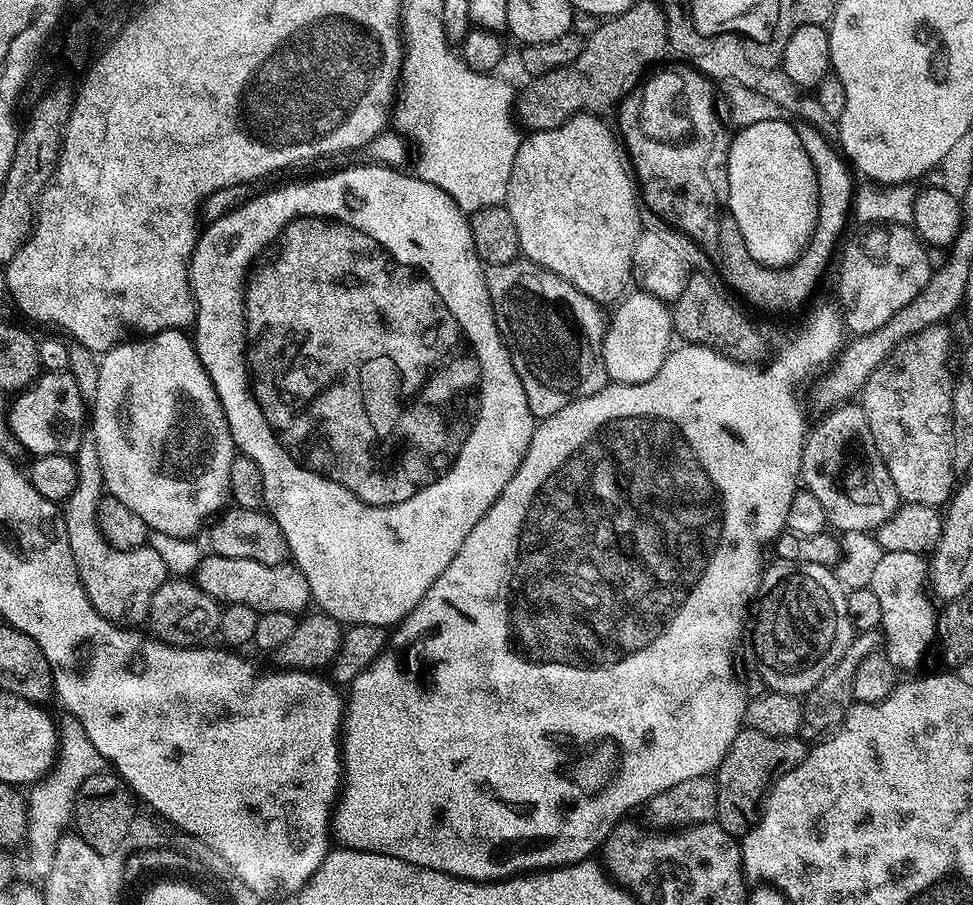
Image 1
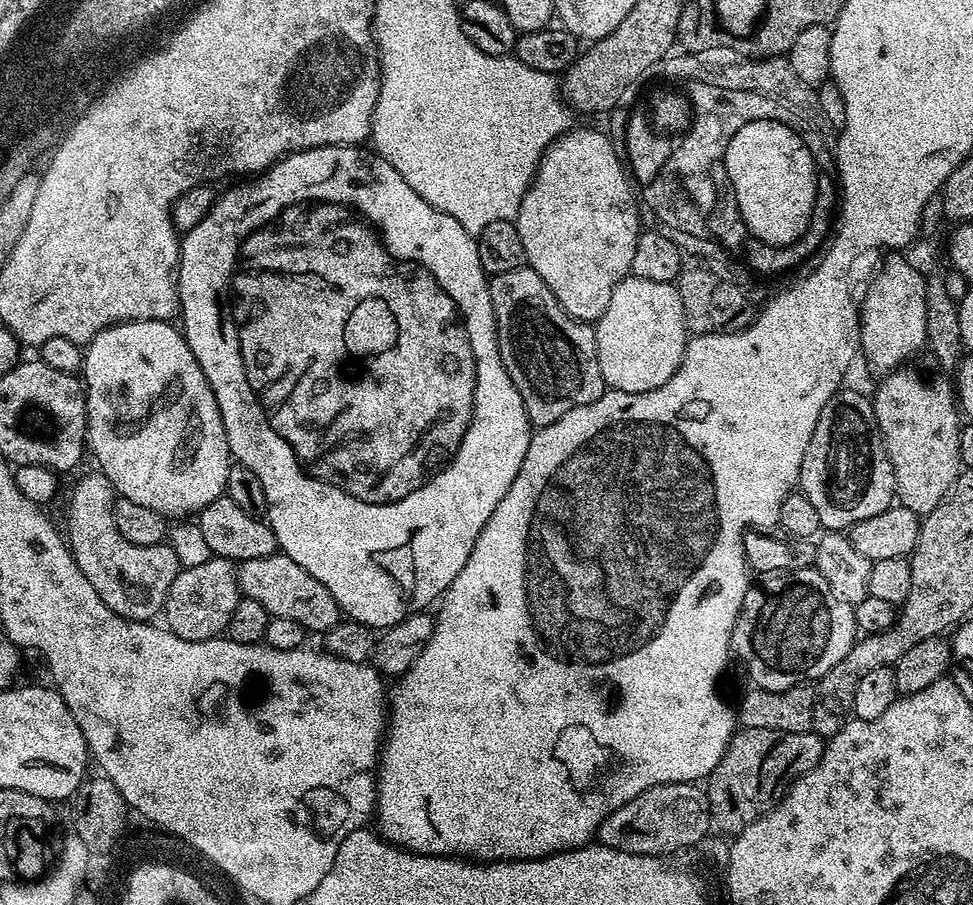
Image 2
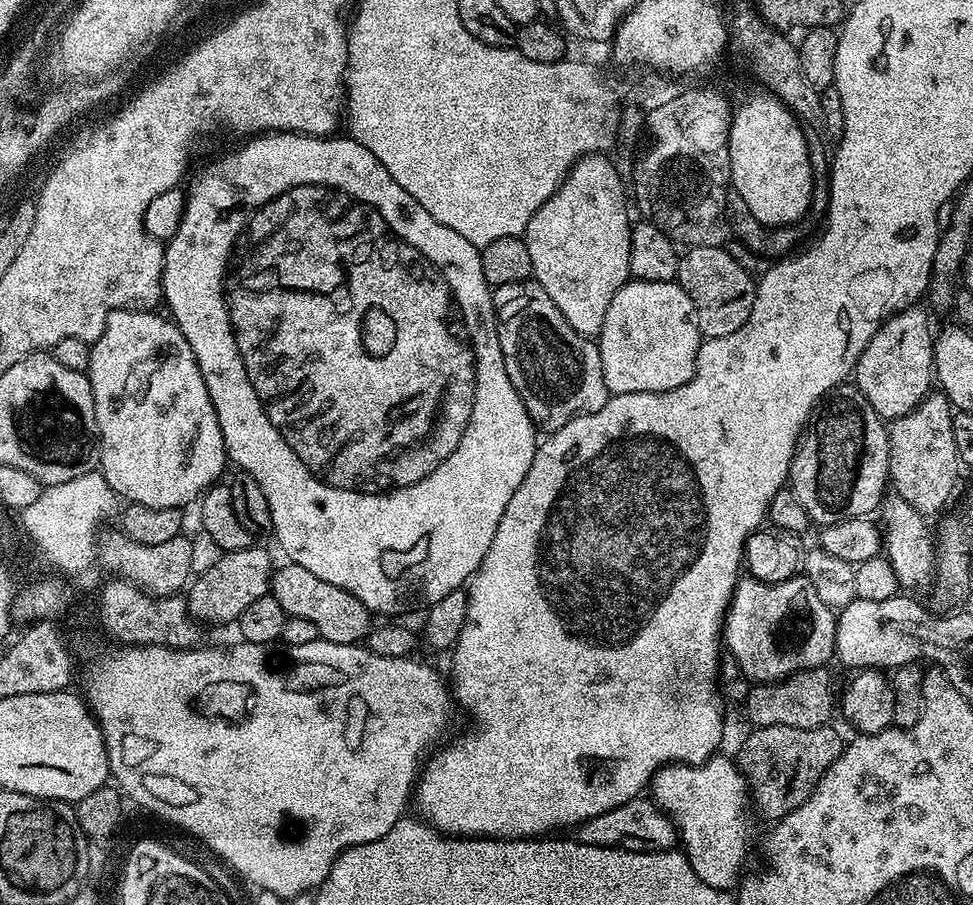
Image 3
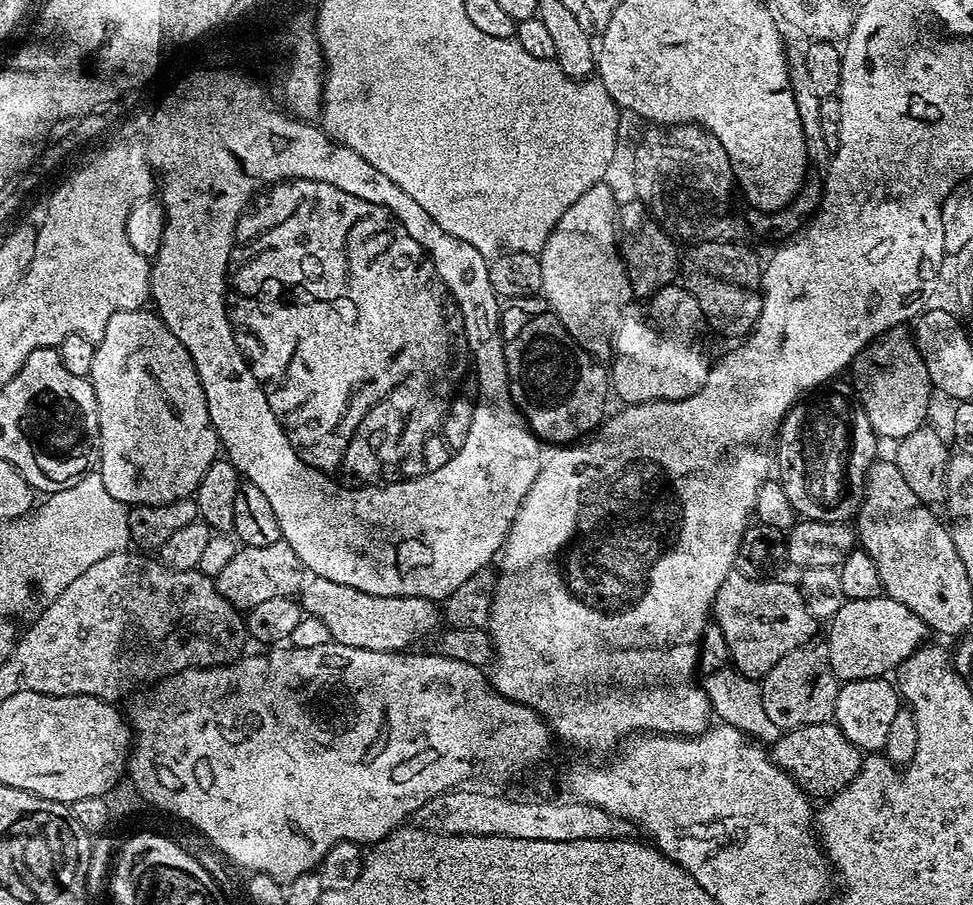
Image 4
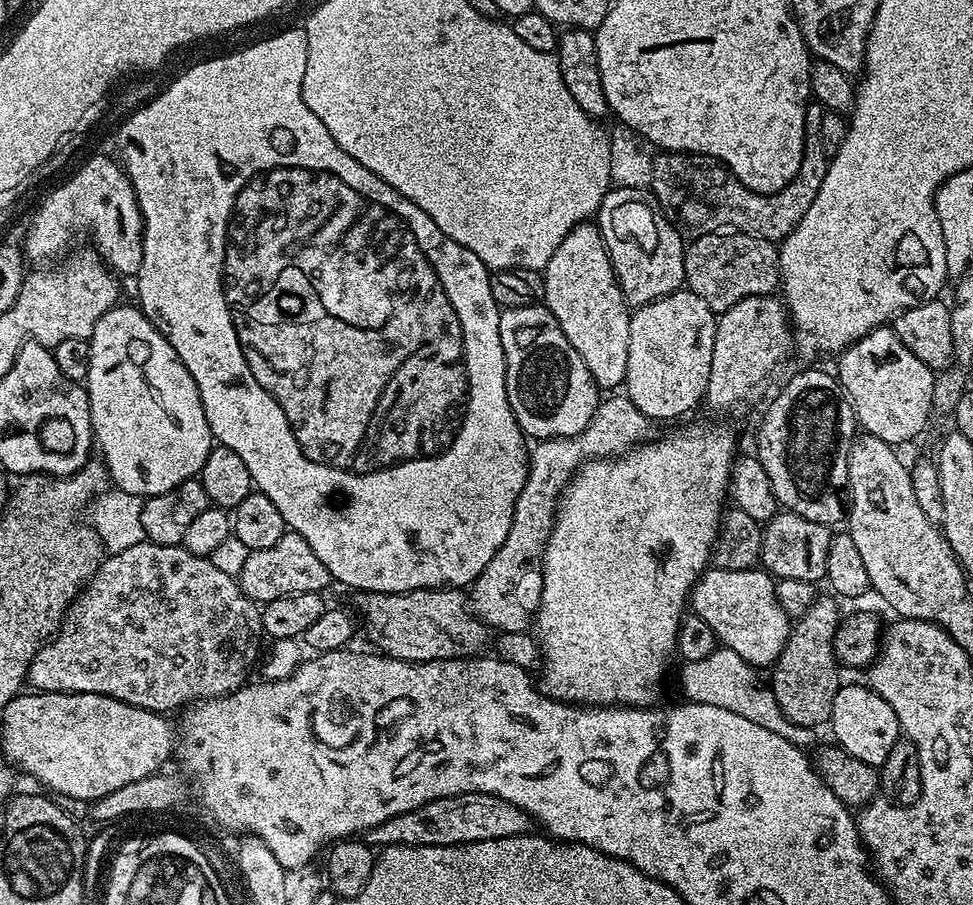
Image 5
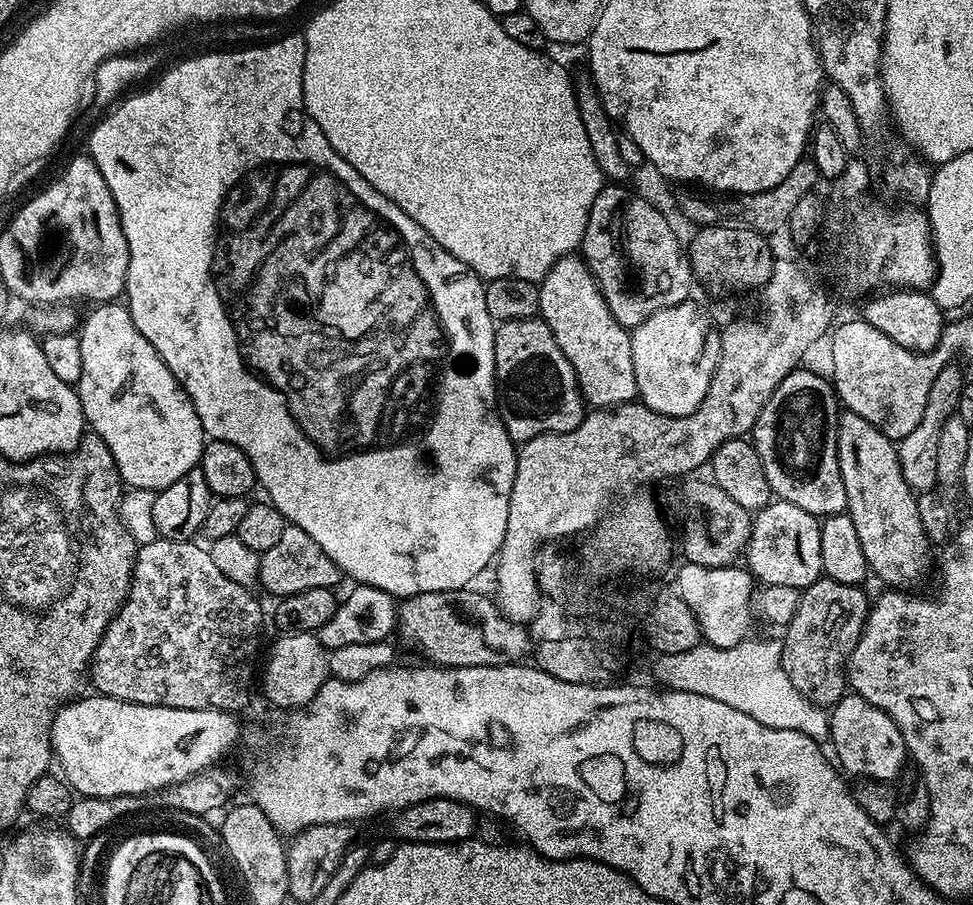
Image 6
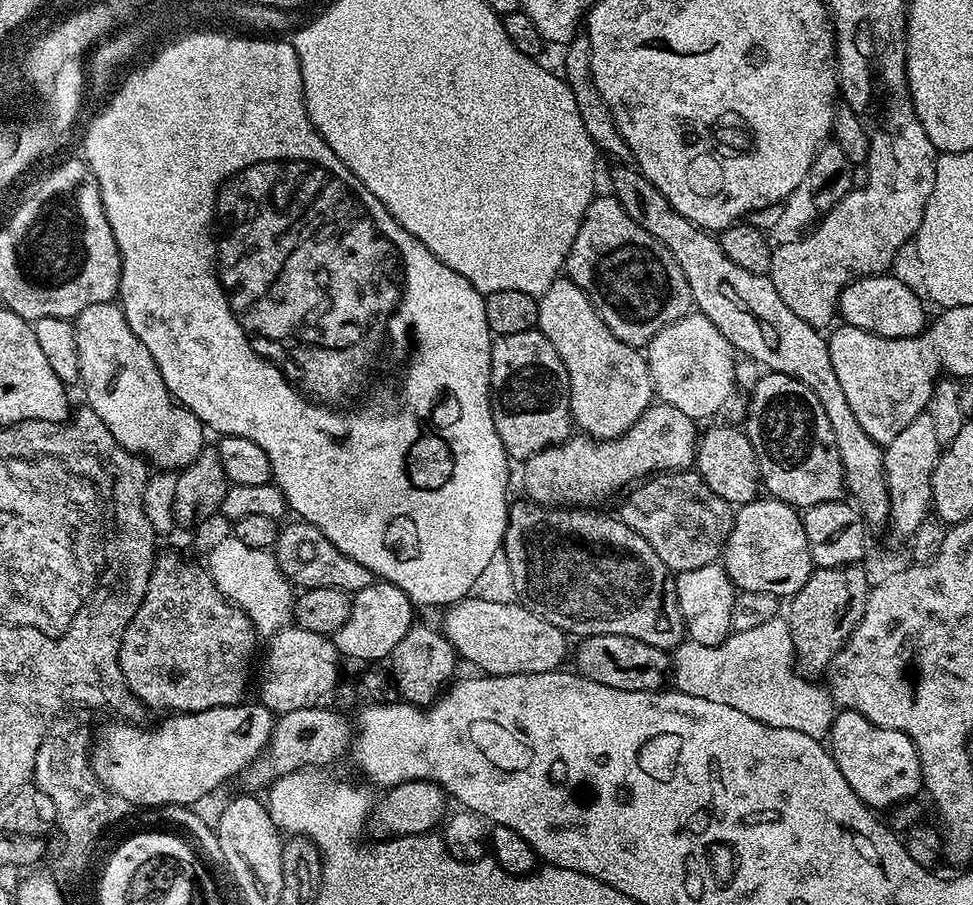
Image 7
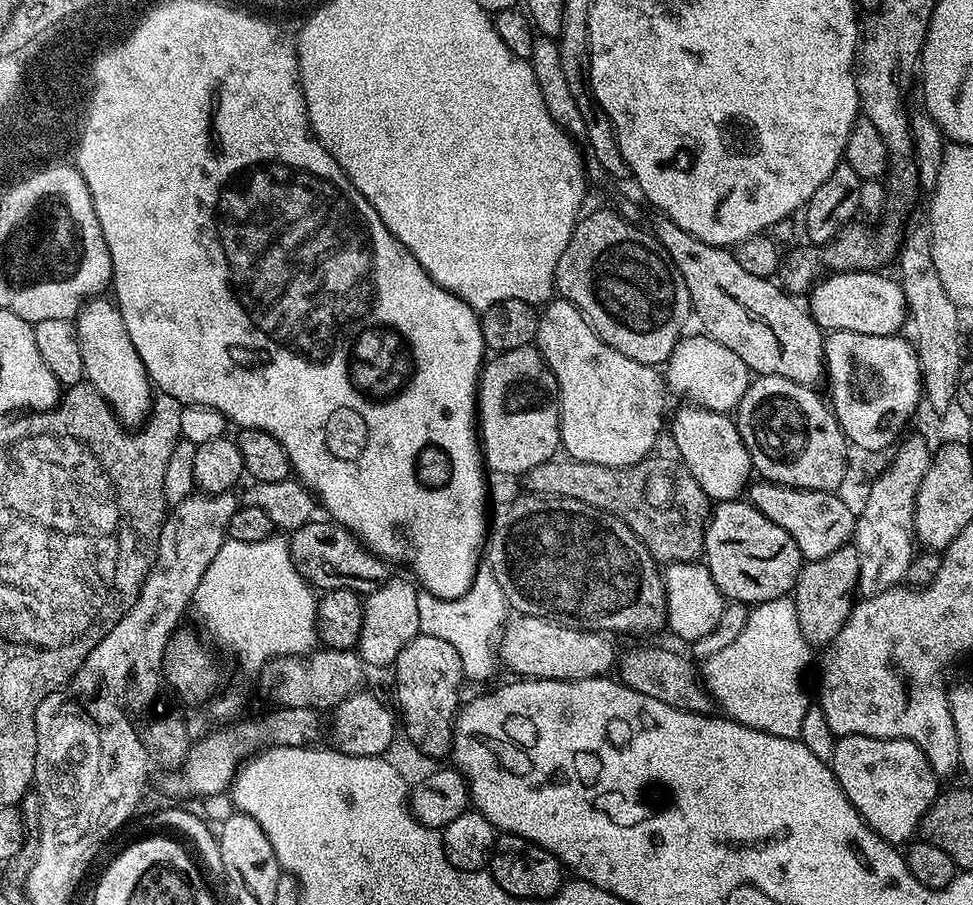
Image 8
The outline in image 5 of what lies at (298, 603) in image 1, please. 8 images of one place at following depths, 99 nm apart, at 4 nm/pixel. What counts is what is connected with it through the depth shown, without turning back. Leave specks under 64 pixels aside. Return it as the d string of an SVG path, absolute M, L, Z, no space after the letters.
M419 588L413 592L361 592L357 591L356 608L364 619L364 632L377 644L379 651L396 660L455 660L475 658L485 651L489 629L472 613L470 600L455 588Z

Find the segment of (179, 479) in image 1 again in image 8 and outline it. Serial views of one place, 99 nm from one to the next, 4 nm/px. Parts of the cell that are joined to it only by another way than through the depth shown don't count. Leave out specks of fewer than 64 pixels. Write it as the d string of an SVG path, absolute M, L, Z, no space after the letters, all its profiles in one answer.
M93 298L82 305L74 321L78 330L78 346L82 346L82 366L87 383L92 384L94 390L102 394L102 398L106 398L106 402L120 419L120 423L132 430L143 425L150 415L154 399L154 385L148 378L148 371L142 358L138 358L138 350L134 350L134 342L130 342L130 334L126 334L126 322L122 322L120 309L111 299L104 299L108 298Z

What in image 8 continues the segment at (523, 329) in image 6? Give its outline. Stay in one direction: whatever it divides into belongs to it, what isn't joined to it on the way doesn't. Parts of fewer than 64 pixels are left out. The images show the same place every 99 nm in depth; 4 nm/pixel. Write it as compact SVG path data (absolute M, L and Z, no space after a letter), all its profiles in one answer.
M539 348L506 350L485 363L478 385L478 439L487 471L516 478L561 451L560 391Z

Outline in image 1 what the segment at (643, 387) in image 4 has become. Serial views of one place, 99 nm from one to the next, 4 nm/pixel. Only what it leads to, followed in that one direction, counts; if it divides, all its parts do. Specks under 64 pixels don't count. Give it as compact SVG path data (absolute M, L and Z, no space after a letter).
M636 290L625 295L615 305L614 311L616 313L613 316L611 313L607 321L602 346L602 358L609 381L617 384L641 384L654 378L654 374L662 370L662 362L674 344L671 307L649 292Z

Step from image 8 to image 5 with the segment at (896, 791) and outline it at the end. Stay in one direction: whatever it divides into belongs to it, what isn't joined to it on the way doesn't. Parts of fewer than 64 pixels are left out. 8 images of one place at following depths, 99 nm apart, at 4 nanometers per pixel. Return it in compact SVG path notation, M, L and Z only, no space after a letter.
M845 683L836 691L830 729L836 735L835 743L842 750L846 750L846 754L858 758L858 762L879 766L886 762L886 754L890 754L894 742L901 739L900 723L894 714L894 706L890 706L886 698L882 698L863 683L860 684Z

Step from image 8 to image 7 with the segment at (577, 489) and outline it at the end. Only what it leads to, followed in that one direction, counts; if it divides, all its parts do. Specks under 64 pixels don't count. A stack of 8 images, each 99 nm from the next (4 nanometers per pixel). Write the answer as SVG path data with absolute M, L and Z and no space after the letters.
M657 472L639 481L620 502L618 519L650 542L654 554L662 558L669 572L698 570L698 566L715 564L721 559L732 529L734 508L706 486L699 472Z

